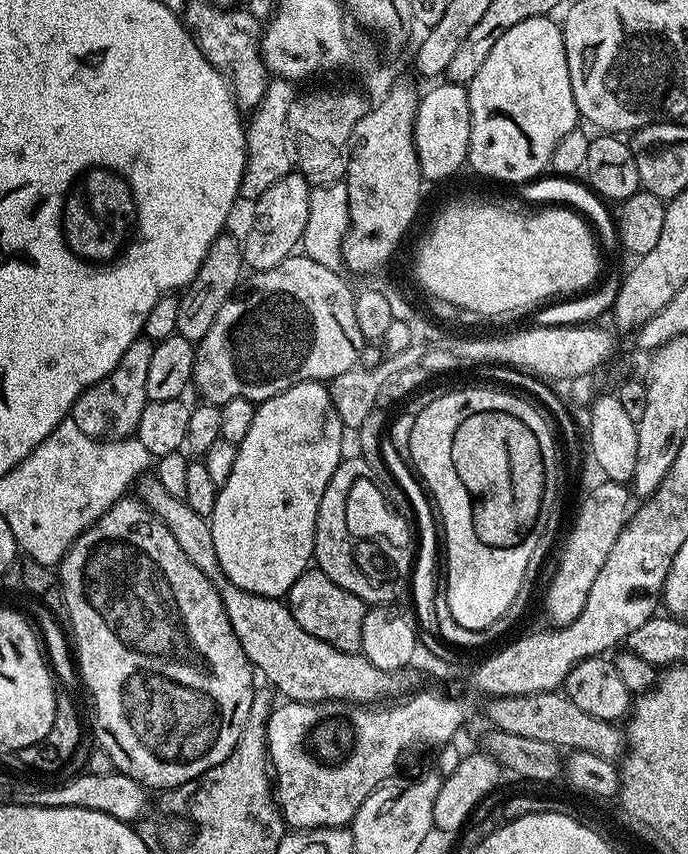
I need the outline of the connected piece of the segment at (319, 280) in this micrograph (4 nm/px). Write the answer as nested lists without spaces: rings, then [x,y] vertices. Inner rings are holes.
[[[293,254],[286,257],[284,261],[274,266],[273,269],[257,271],[252,277],[254,277],[252,280],[252,289],[241,300],[239,298],[233,298],[222,306],[222,310],[218,312],[218,318],[214,318],[214,326],[210,326],[210,330],[205,334],[203,340],[199,341],[196,348],[194,384],[195,387],[200,387],[201,392],[204,394],[203,399],[207,403],[219,406],[230,402],[230,398],[246,398],[253,402],[269,400],[286,390],[290,390],[290,386],[301,384],[307,380],[331,382],[336,376],[355,369],[359,365],[360,352],[366,345],[366,341],[362,338],[362,334],[358,330],[358,322],[354,318],[356,298],[353,289],[348,289],[348,284],[343,280],[343,275],[340,272],[326,270],[326,266],[314,262],[310,257],[303,254]]]

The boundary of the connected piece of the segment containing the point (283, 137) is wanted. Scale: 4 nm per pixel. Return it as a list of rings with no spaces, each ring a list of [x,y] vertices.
[[[269,86],[263,100],[256,105],[251,113],[252,121],[246,124],[246,167],[240,183],[240,196],[255,201],[268,187],[274,186],[282,177],[294,172],[297,163],[293,149],[293,137],[290,135],[287,112],[298,92],[292,86]]]

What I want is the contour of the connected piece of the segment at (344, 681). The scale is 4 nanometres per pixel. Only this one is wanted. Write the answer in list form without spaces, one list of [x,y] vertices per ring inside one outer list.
[[[152,482],[148,493],[142,496],[161,522],[171,530],[190,562],[205,574],[207,580],[218,590],[227,618],[234,629],[253,667],[289,701],[295,703],[347,702],[358,706],[377,703],[390,688],[391,673],[374,666],[361,653],[338,650],[321,639],[314,638],[298,626],[287,605],[276,599],[254,595],[230,581],[214,548],[211,523],[205,517],[194,514],[185,499],[172,497],[156,482]]]

